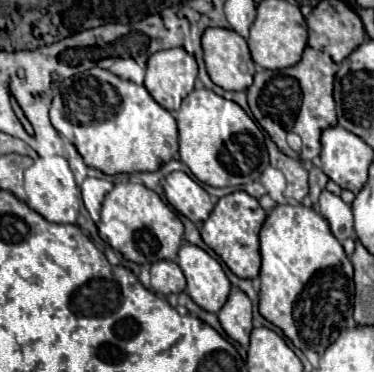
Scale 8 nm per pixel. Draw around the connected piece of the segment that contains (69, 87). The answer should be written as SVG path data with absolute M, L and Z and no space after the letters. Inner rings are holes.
M96 67L62 81L60 93L52 101L50 121L54 129L78 149L78 153L84 157L84 163L88 167L94 167L106 175L158 171L164 163L172 161L178 153L178 131L170 111L160 107L150 97L146 87L134 85L132 81L122 81L120 77L112 75L106 69Z

